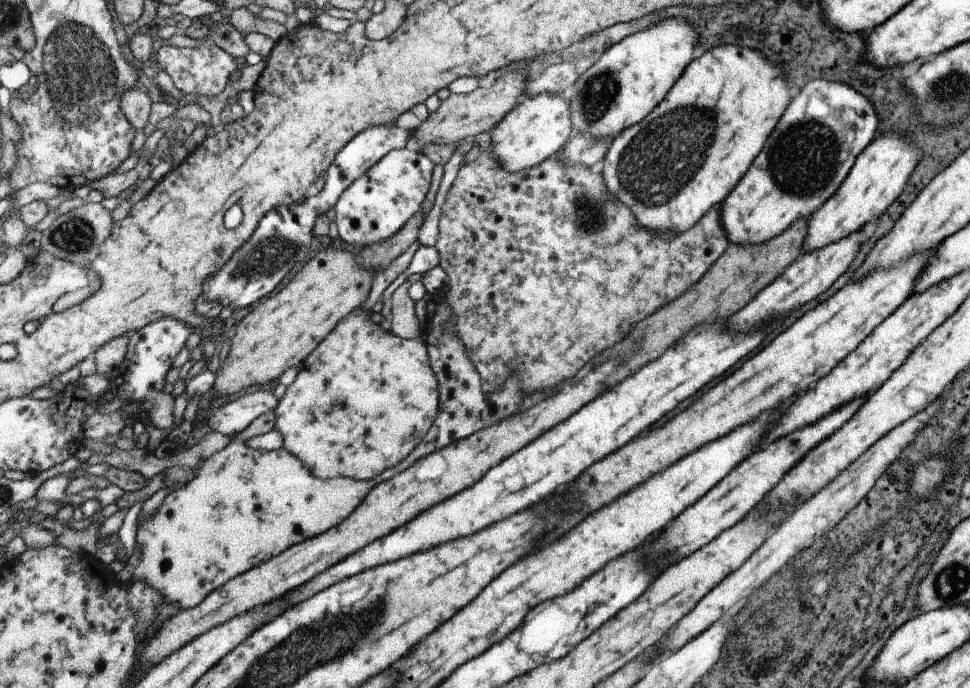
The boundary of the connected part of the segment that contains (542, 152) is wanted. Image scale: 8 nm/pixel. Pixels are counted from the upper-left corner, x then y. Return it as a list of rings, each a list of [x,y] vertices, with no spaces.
[[[542,93],[535,97],[524,97],[504,118],[490,130],[492,154],[506,171],[515,173],[539,165],[542,161],[554,156],[573,136],[569,101],[565,102],[561,95]]]

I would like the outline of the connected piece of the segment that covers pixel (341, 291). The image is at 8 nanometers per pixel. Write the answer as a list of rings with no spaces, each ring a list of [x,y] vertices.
[[[330,246],[328,250],[320,250],[277,295],[274,292],[268,296],[239,322],[231,337],[230,351],[216,372],[212,392],[217,397],[238,394],[249,386],[264,386],[280,378],[288,368],[300,368],[303,360],[332,332],[335,324],[366,302],[373,278],[374,274],[365,271],[348,251]]]

